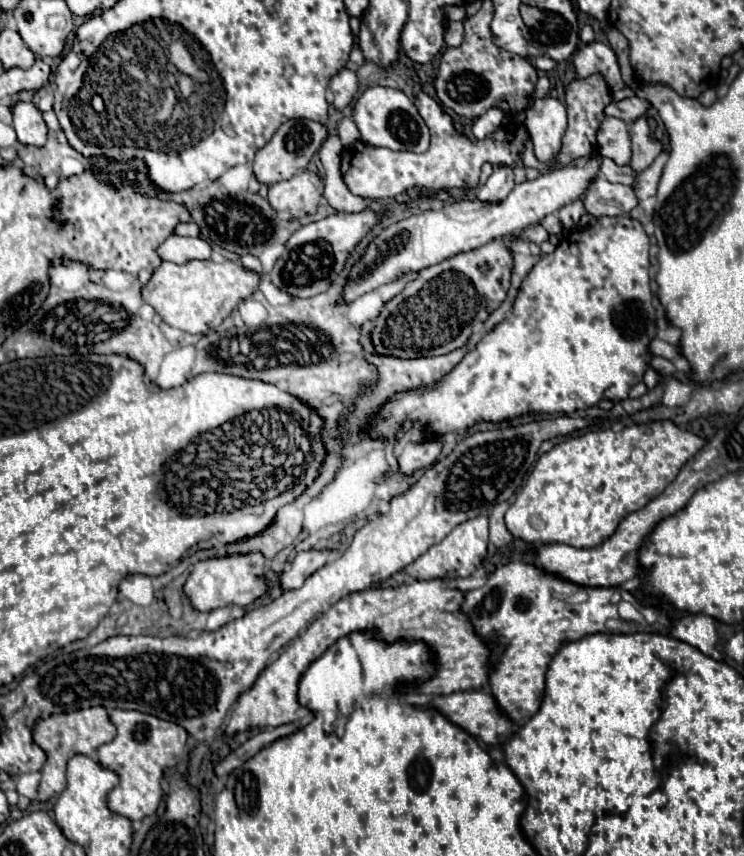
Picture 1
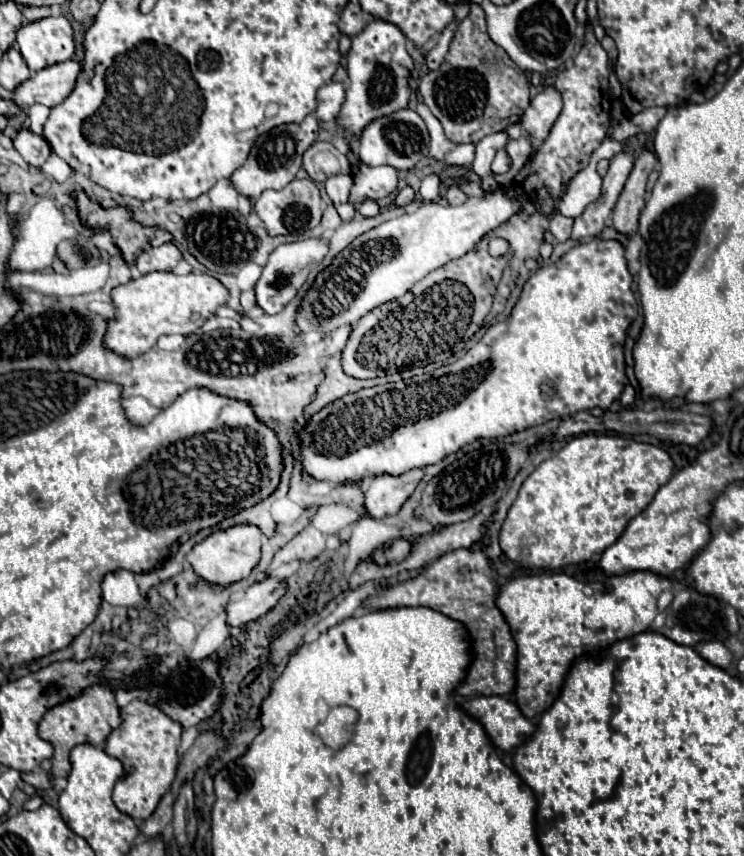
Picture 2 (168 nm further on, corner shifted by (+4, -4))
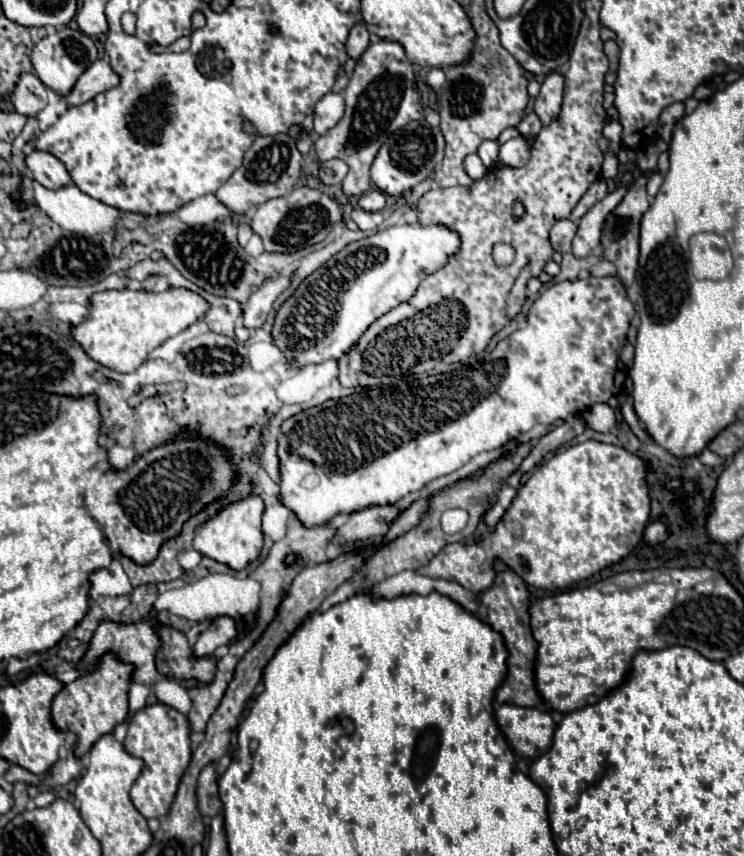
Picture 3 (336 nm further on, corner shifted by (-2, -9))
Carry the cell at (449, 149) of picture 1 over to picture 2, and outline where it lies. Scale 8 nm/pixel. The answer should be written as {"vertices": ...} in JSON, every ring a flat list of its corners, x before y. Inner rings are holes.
{"vertices":[[358,163,354,173,354,185,350,191,350,203,362,203,366,199,386,199,396,191,398,183,398,171,390,165,378,165,368,167,364,163]]}

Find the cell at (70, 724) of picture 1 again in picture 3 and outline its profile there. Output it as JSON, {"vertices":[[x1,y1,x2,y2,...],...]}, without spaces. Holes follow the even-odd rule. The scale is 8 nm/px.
{"vertices":[[106,652,96,668,74,682,66,684,52,702,54,724,64,732,74,732,78,738,76,756,84,756,90,746,104,734,110,734,116,724,124,722,128,716,128,688,132,684,134,666,122,662,114,652]]}

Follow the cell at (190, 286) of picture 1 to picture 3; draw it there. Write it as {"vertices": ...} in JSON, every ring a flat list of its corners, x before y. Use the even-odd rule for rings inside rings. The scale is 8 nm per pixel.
{"vertices":[[168,288,160,294,132,292,132,290,106,290,90,296,88,314,84,322,72,326,72,340,100,366,116,372,134,372,148,354,164,340,180,334,184,328,202,318,208,302,186,288]]}

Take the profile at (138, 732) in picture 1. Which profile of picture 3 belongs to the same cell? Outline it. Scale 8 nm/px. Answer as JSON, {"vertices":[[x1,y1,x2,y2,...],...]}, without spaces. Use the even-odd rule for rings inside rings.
{"vertices":[[152,704,136,712,136,716,128,724,128,734,124,740,126,750,132,756,144,760,144,770,140,778,134,782,130,798,136,810,144,818,162,818,168,814,170,804,176,796,180,778,190,764,190,722,188,716,166,706,166,704]]}

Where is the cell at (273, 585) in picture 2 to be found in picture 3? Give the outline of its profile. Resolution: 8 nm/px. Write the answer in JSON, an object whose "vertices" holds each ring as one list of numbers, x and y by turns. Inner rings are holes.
{"vertices":[[222,616,218,620,212,620,212,624,198,636,192,652,196,658,204,658,210,656,218,646,222,644,230,644,234,640,234,636,238,634,238,628,244,626,242,622,236,620,228,620,228,616]]}

